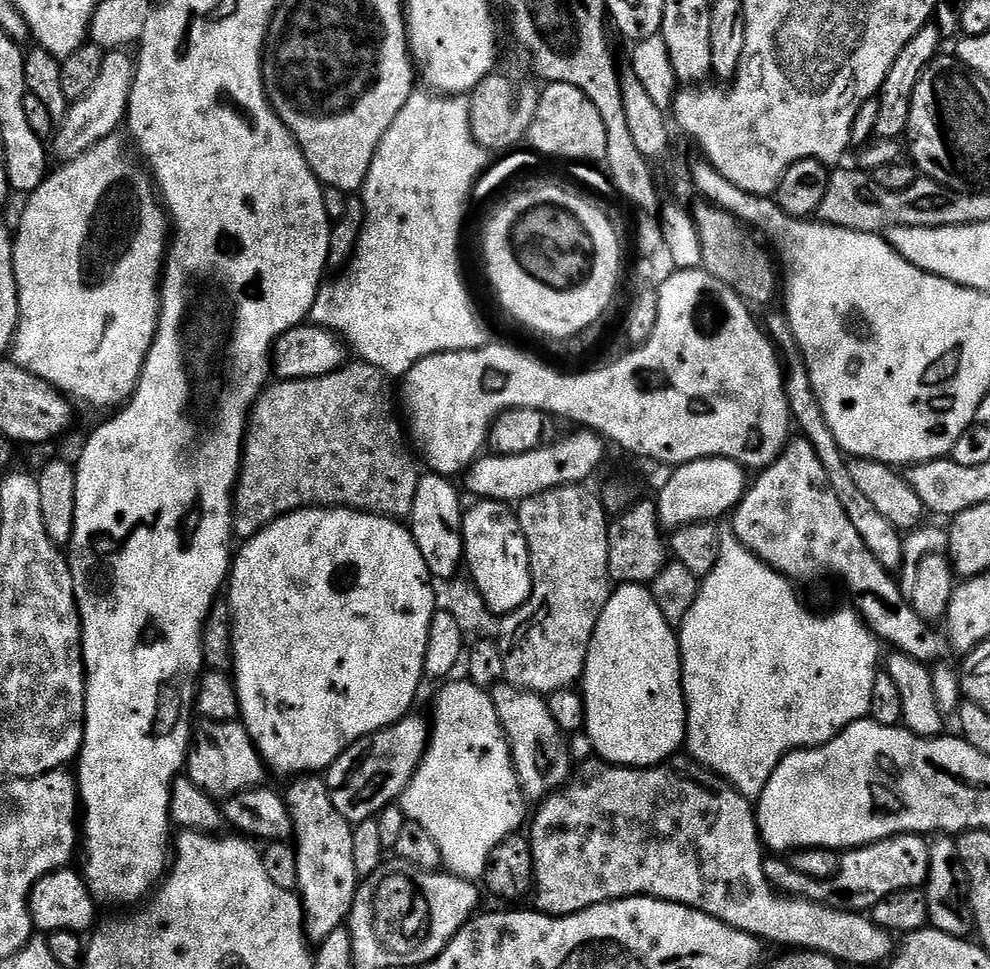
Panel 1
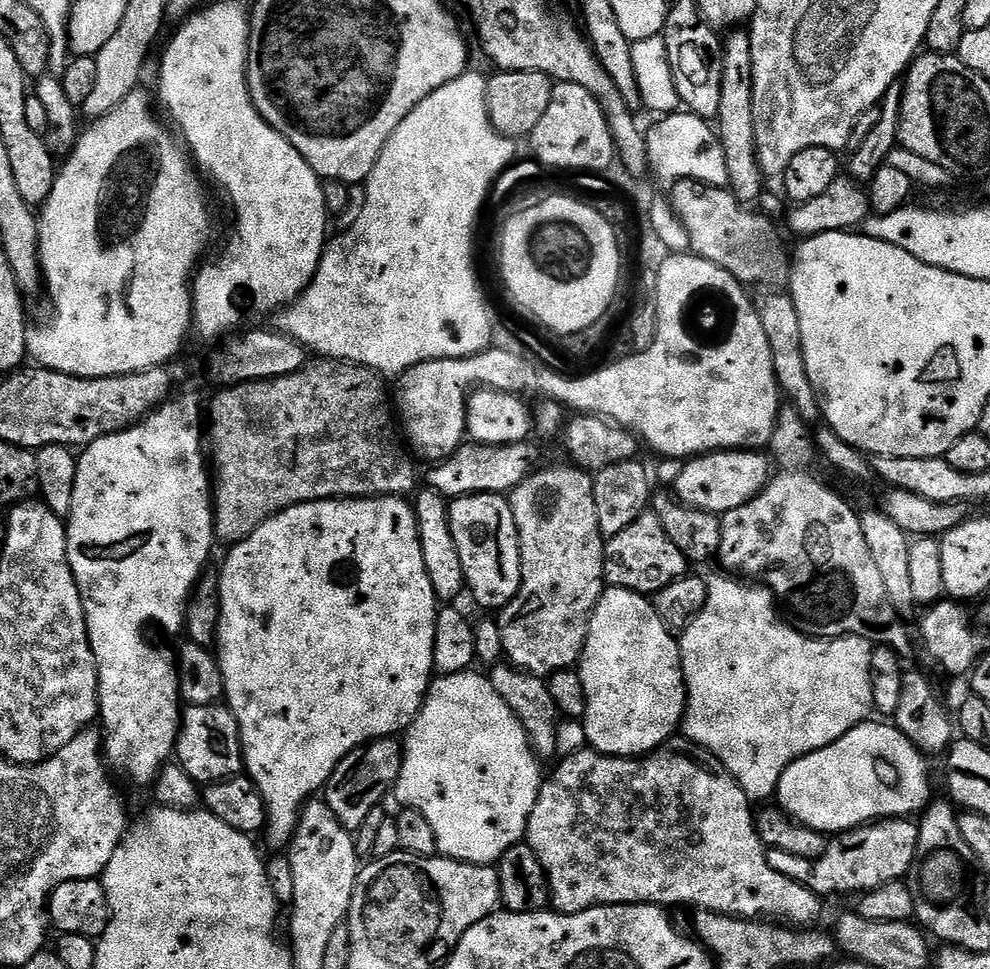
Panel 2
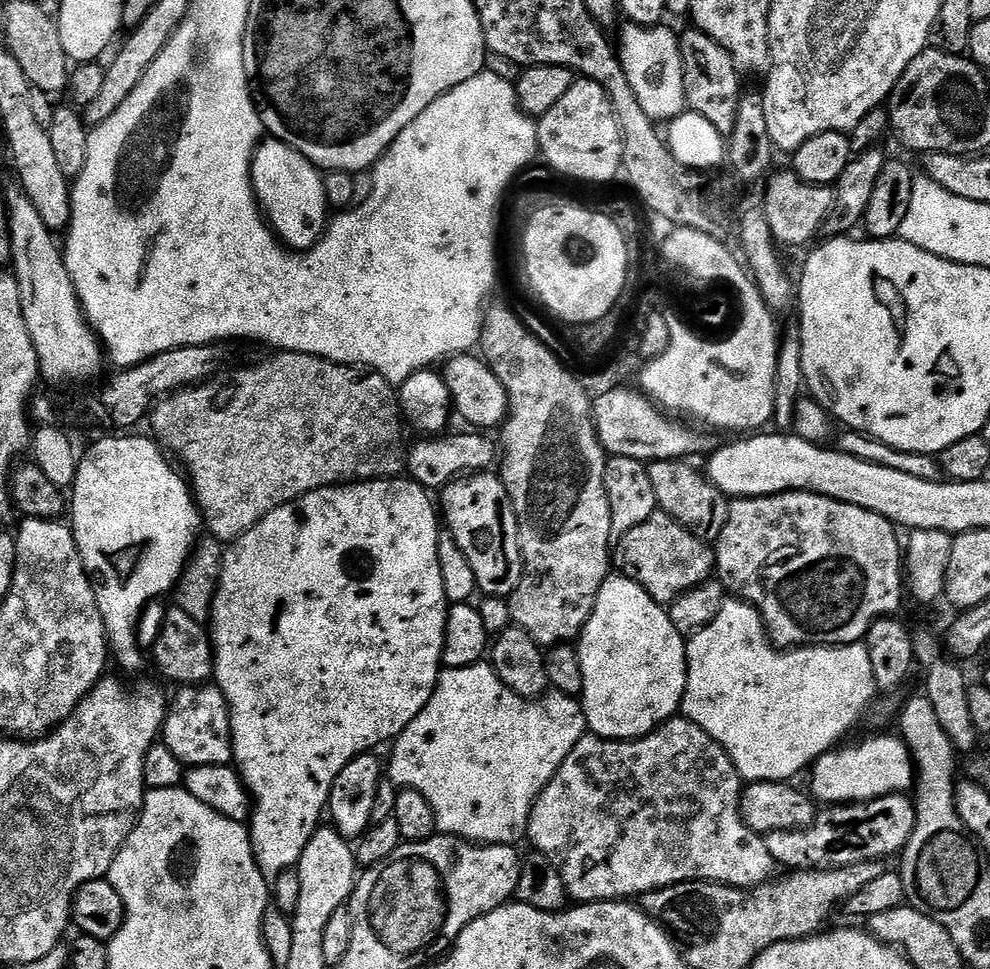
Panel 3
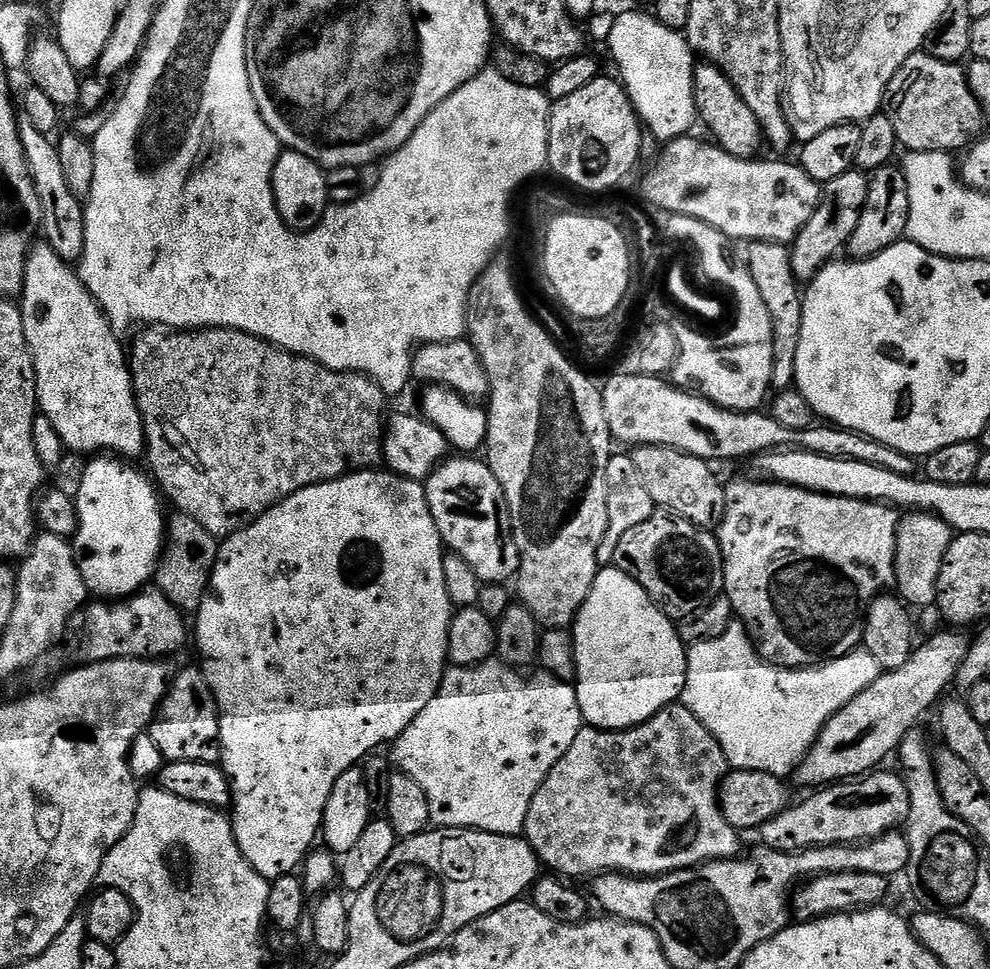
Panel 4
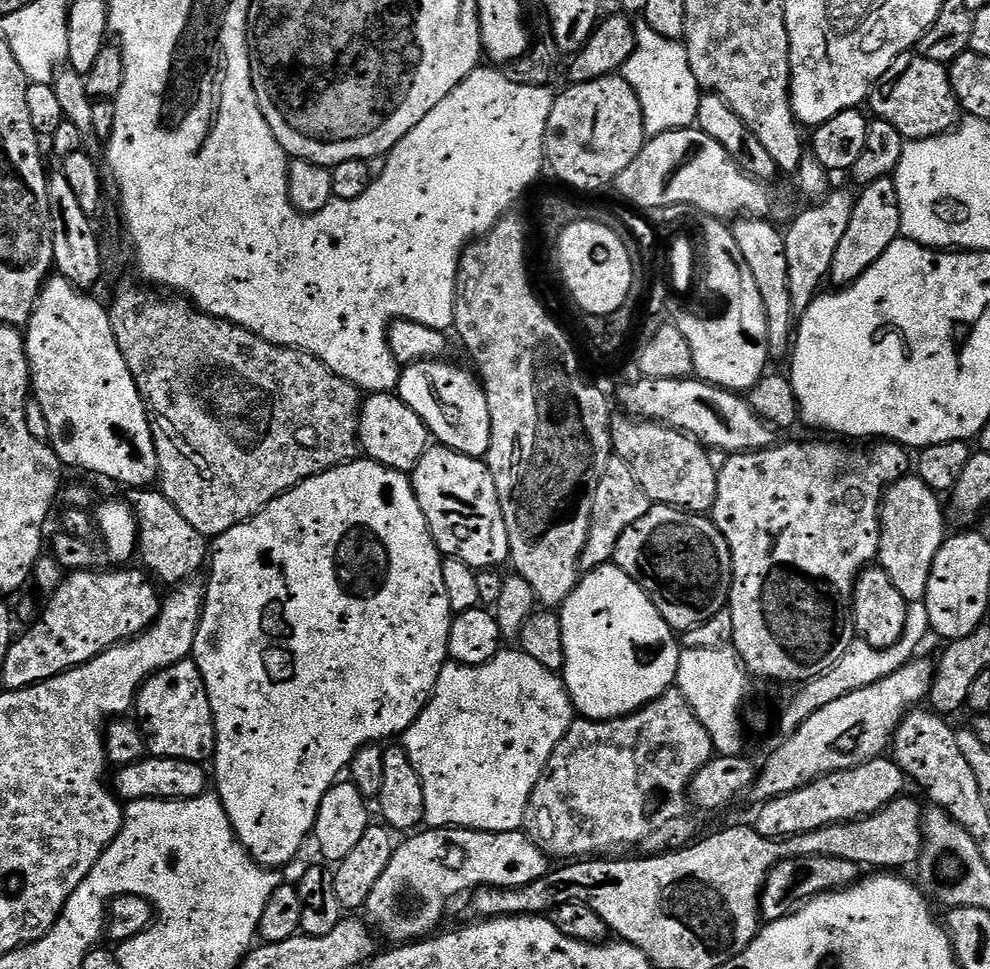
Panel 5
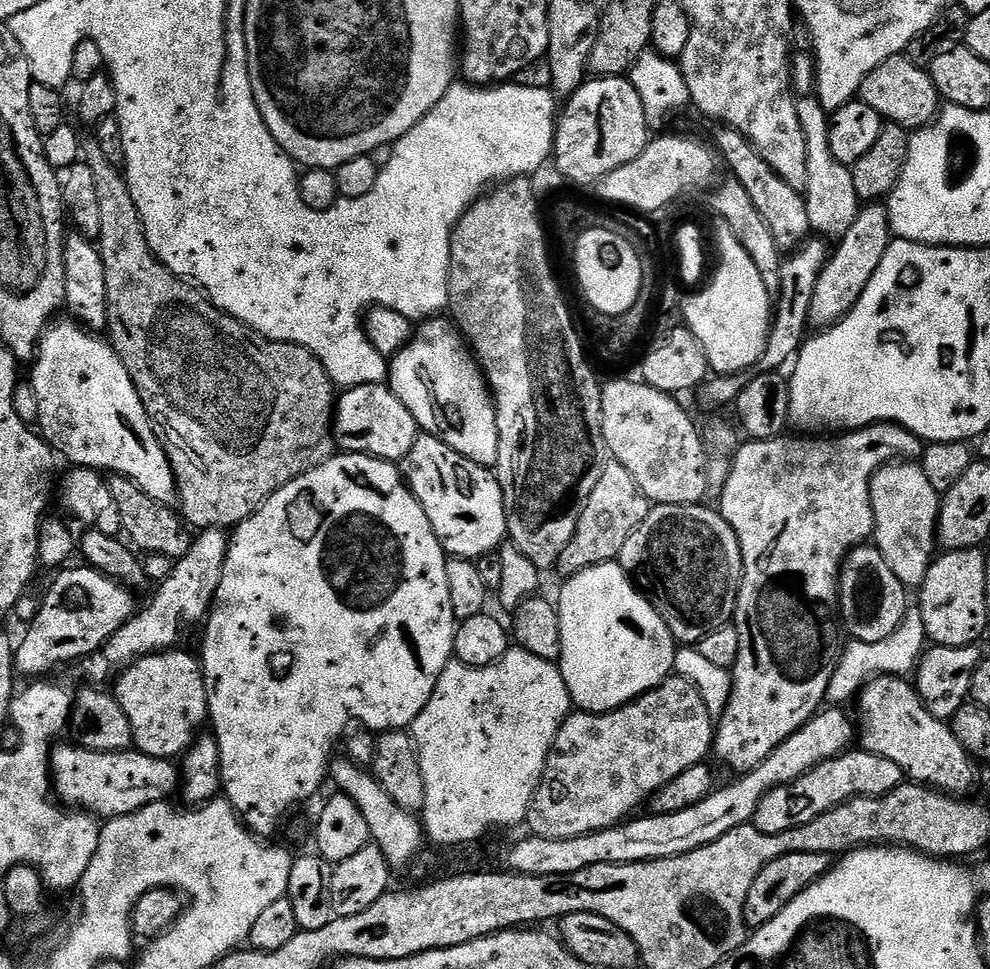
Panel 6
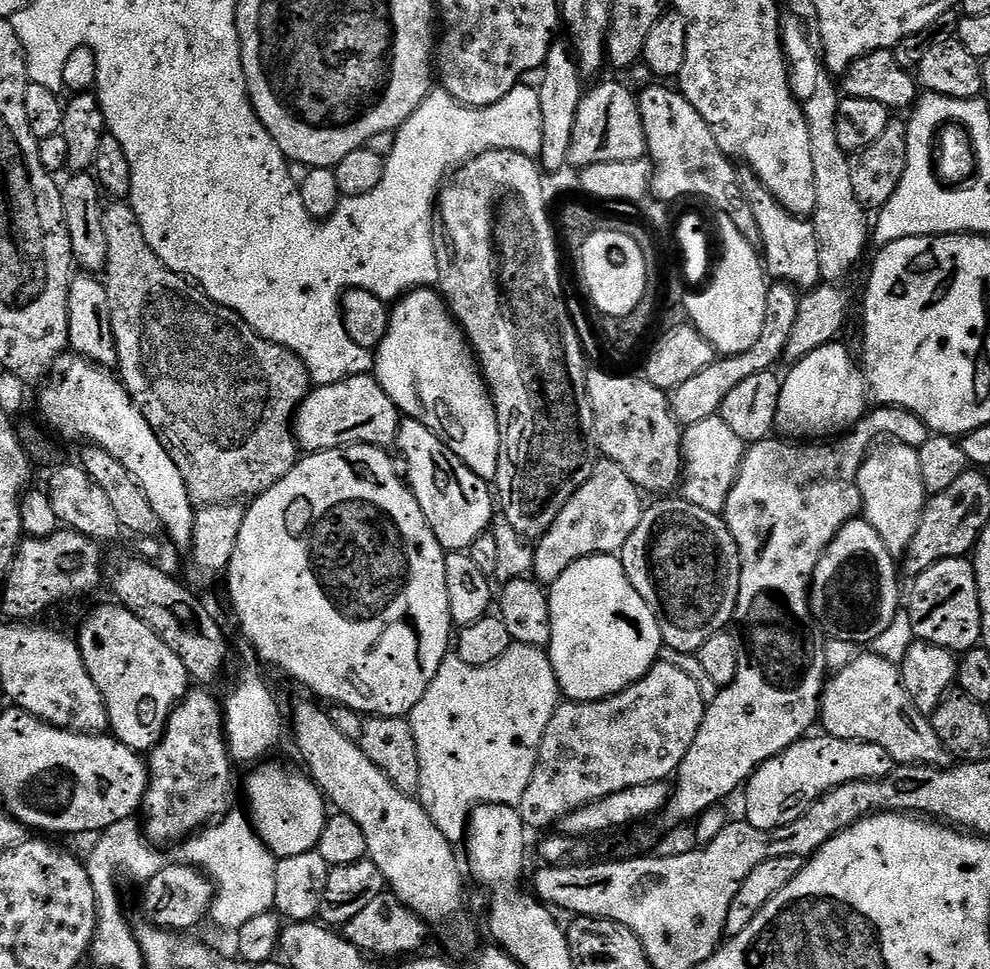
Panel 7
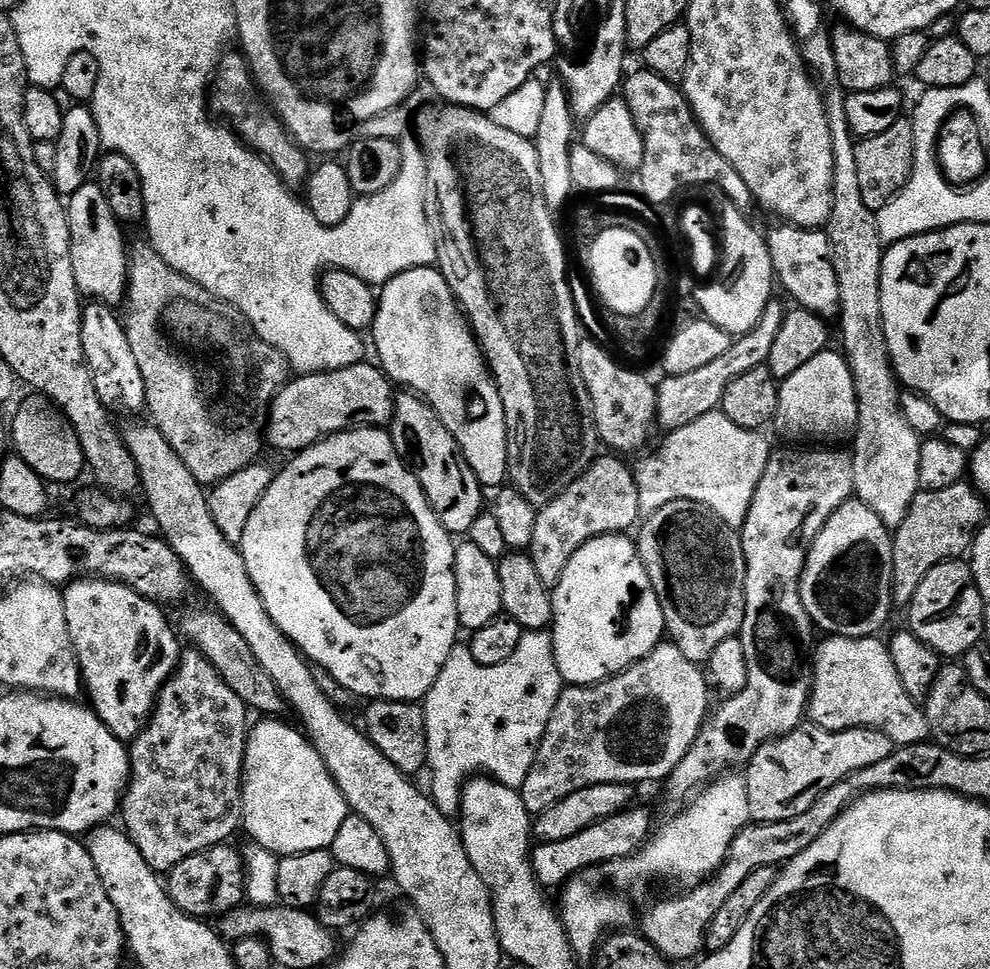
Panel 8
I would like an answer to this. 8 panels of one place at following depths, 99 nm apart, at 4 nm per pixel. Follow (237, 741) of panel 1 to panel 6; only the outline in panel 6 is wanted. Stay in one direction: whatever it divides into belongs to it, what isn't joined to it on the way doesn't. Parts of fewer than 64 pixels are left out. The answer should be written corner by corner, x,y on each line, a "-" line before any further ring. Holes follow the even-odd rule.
180,651
141,656
115,677
114,695
130,722
135,747
155,760
183,757
208,720
204,670
193,653

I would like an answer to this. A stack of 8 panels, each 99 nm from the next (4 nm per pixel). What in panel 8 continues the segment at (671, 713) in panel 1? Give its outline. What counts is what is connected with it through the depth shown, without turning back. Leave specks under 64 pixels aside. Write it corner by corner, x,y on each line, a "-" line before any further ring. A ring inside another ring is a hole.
617,534
599,536
586,542
586,546
582,546
582,550
566,562
566,570
562,570
562,578
552,592
550,631
554,658
565,685
600,684
649,656
665,639
664,615
658,594
652,589
646,566
642,566
640,552
628,538
627,535

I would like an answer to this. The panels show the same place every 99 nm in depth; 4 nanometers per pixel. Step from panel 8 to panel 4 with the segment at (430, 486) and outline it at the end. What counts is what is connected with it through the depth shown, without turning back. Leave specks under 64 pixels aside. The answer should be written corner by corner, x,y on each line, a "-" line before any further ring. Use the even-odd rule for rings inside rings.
448,458
435,468
432,475
424,484
424,497
428,503
430,514
436,523
436,529
441,540
444,541
447,551
463,558
474,570
474,574
484,584
499,584
507,581
513,575
514,568
508,565
508,552
504,549
506,544
506,528
502,523
502,505
504,495
498,486
498,478
494,478
492,469
483,459
460,458
464,460
452,460

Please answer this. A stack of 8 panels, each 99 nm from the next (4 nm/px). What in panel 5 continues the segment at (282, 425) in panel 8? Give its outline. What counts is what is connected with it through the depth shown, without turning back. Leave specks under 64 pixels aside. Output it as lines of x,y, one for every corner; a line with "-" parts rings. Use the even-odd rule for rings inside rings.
391,392
371,393
361,403
358,439
367,459
405,474
416,469
422,454
426,454
430,447
430,433
422,418
418,418
418,414
414,414
414,410
410,410
399,395

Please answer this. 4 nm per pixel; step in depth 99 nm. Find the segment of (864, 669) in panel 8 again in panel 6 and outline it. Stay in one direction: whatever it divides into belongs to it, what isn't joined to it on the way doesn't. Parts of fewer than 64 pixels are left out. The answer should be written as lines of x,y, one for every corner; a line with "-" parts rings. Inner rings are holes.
877,676
860,689
859,700
858,744
863,751
898,762
909,781
926,784
938,792
971,793
968,791
972,788
972,757
962,742
954,738
951,727
926,710
915,687
907,679

